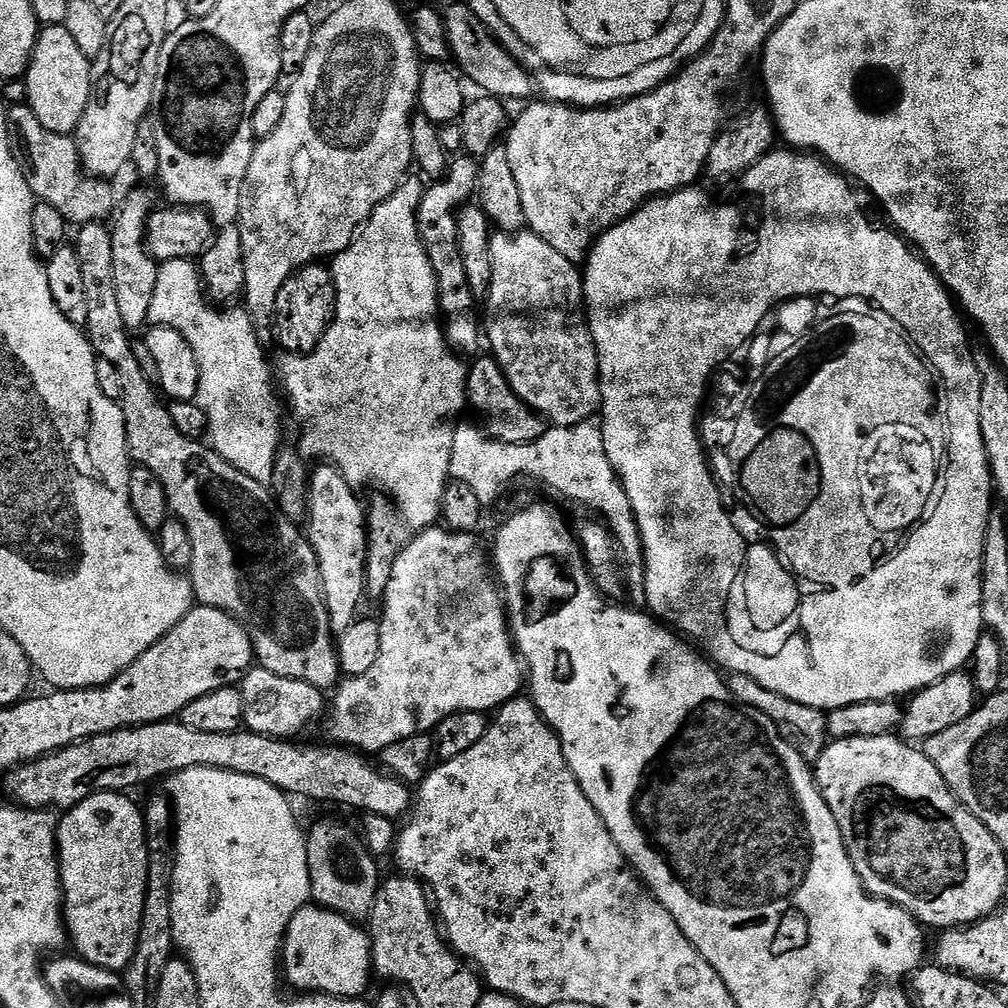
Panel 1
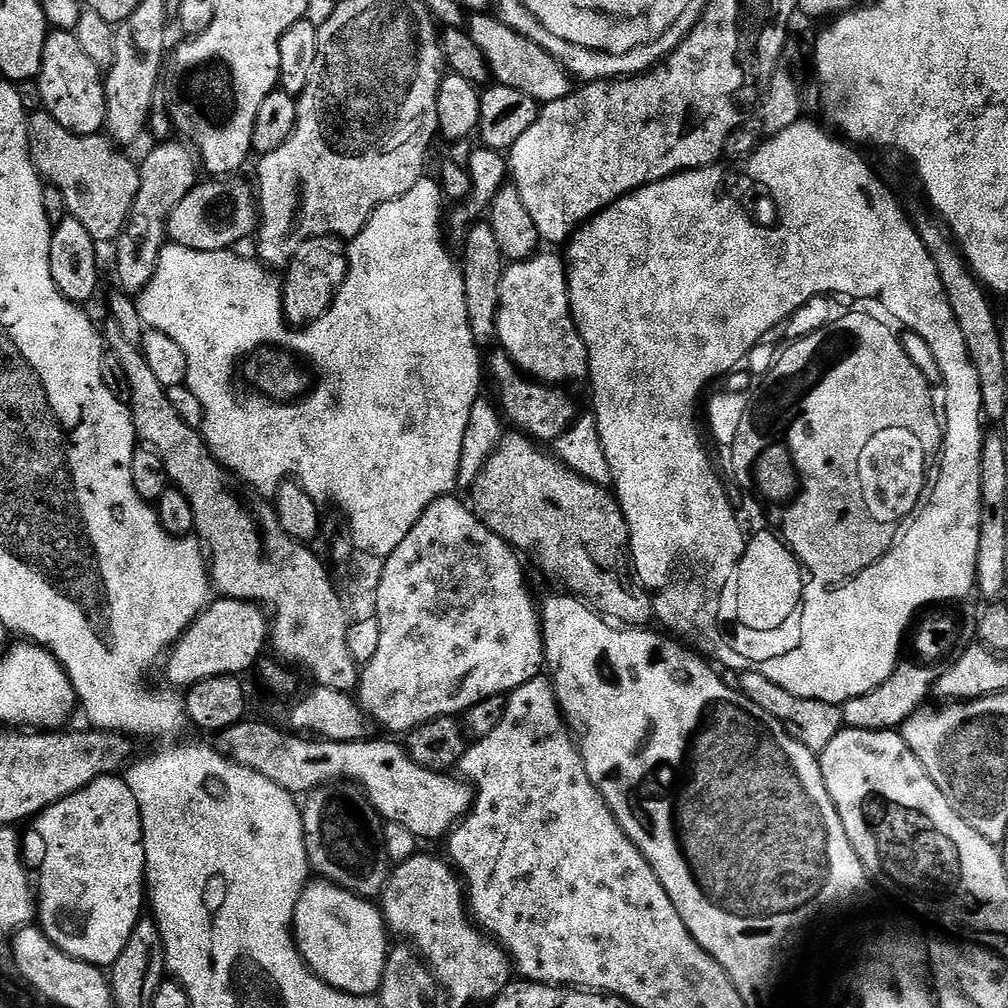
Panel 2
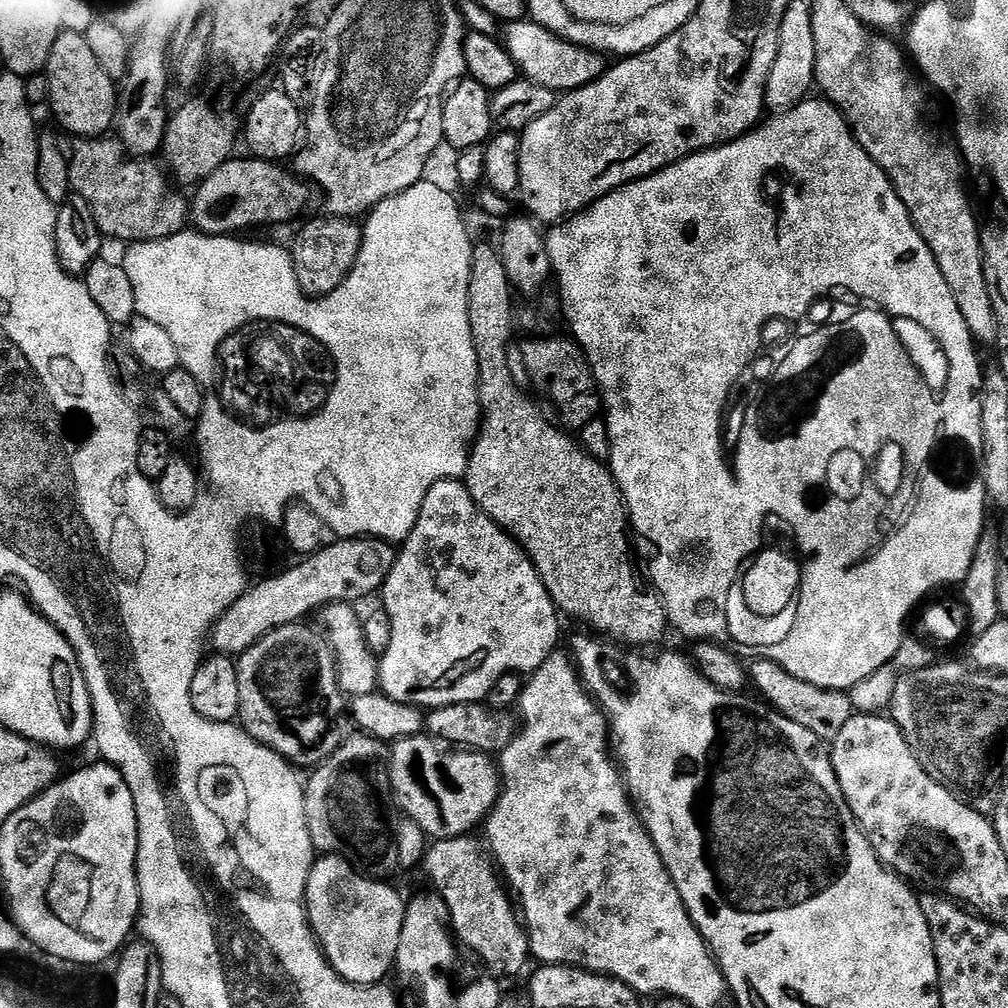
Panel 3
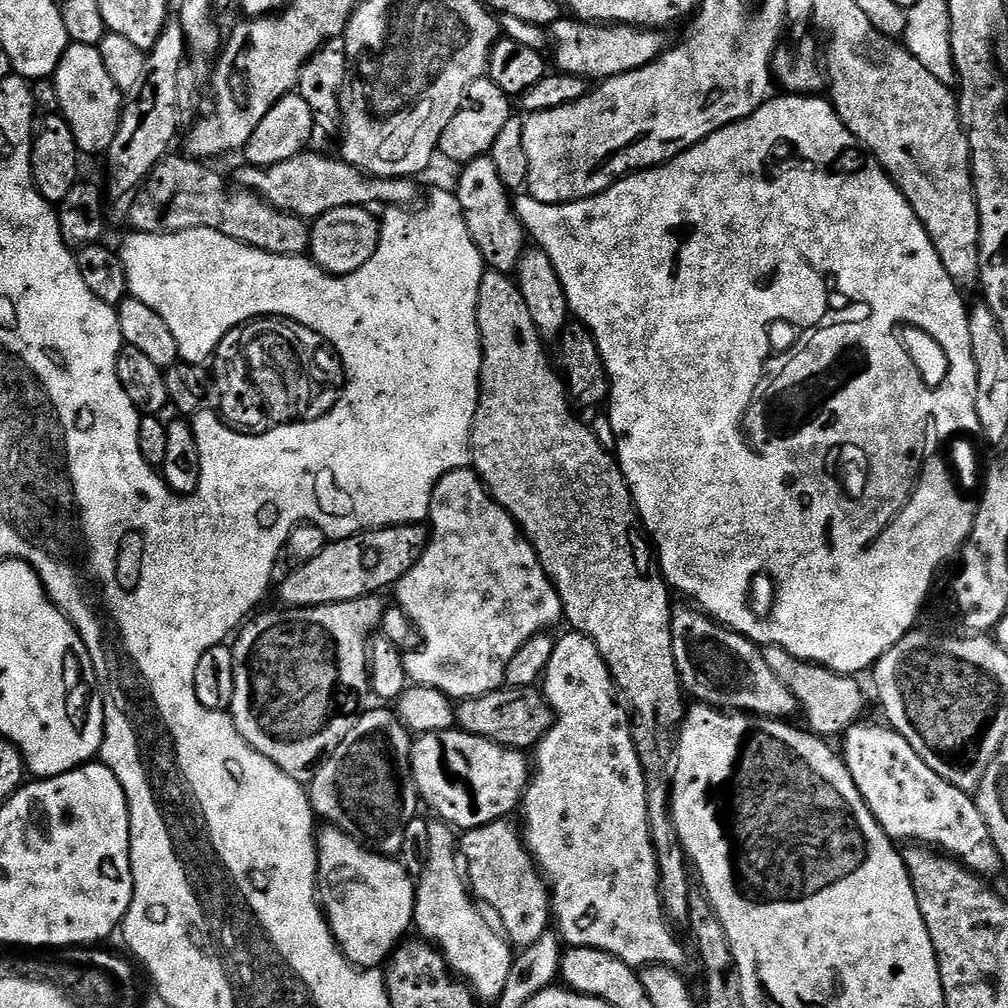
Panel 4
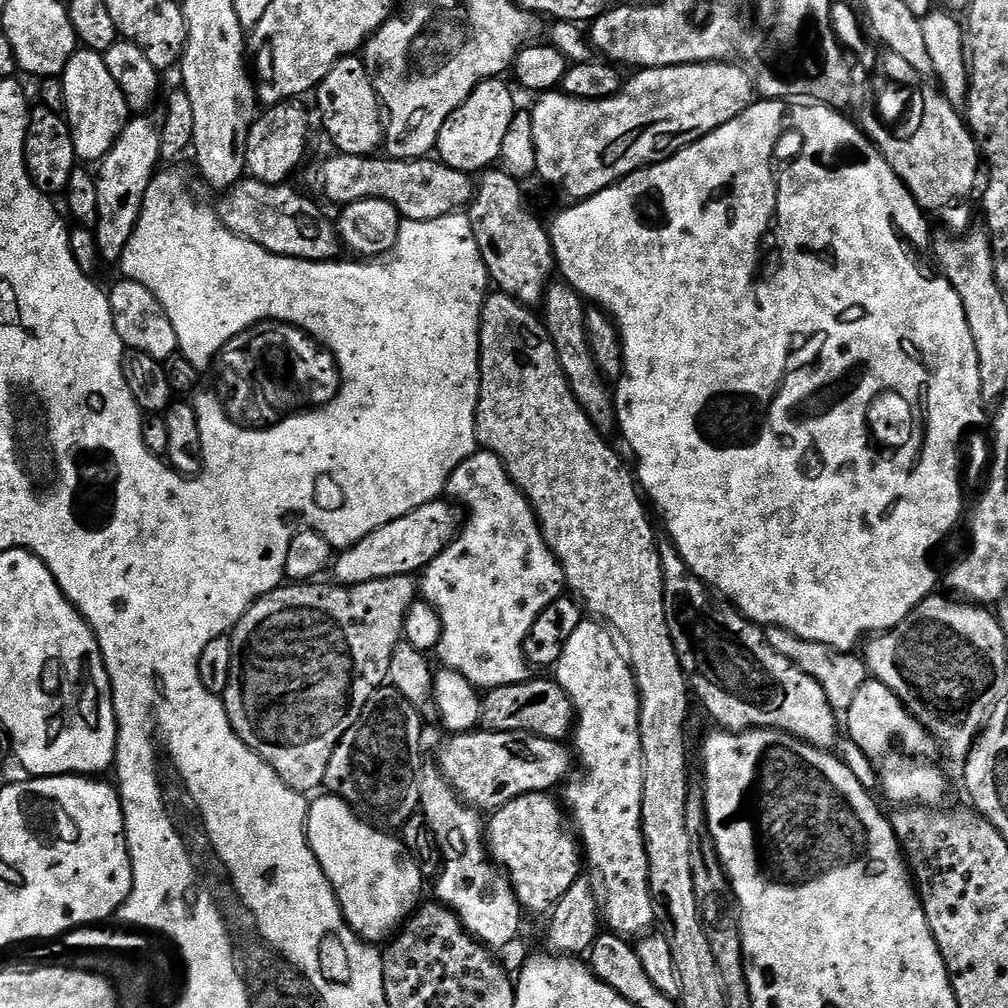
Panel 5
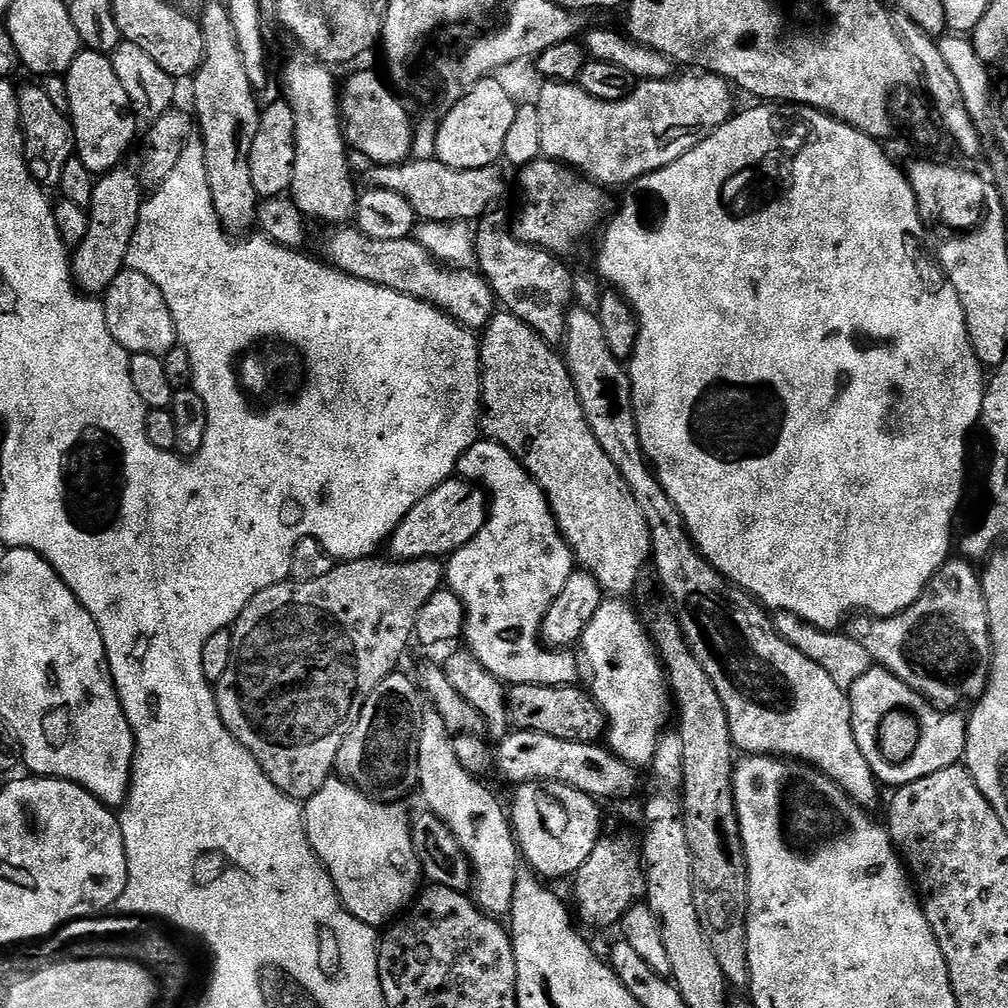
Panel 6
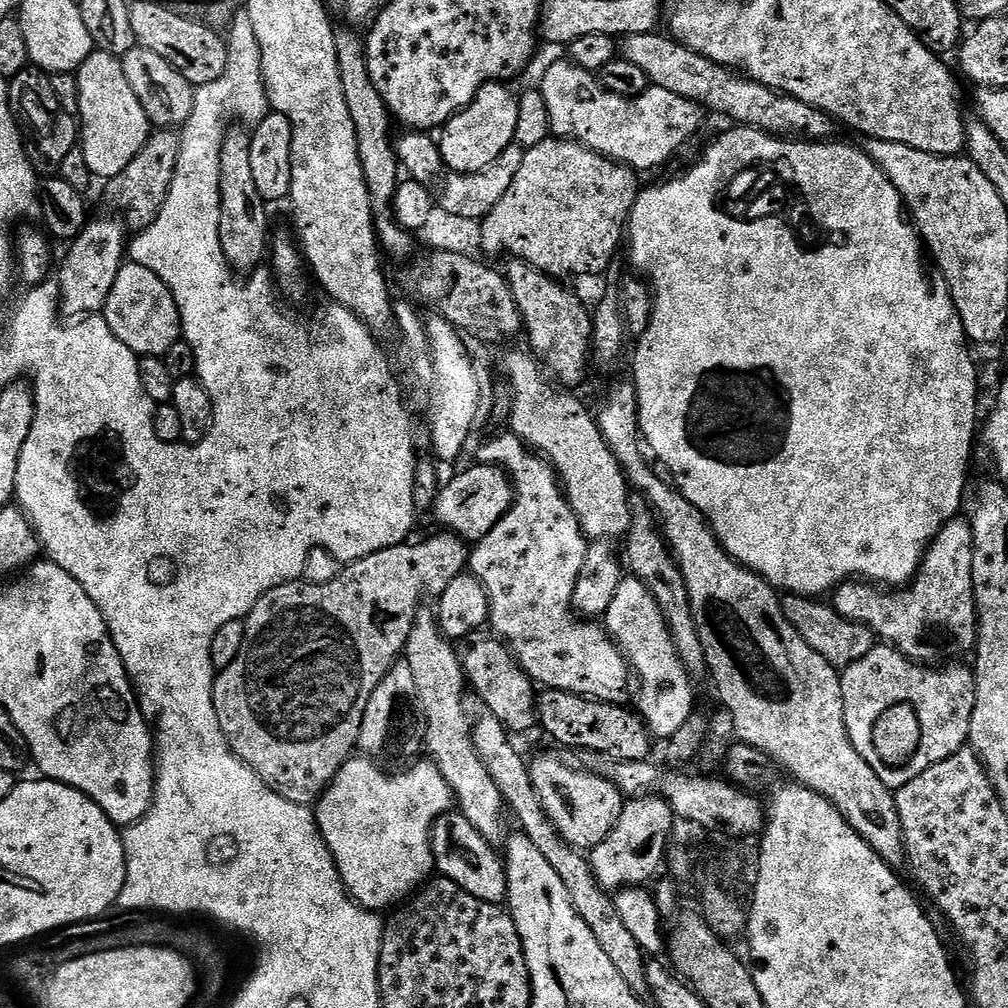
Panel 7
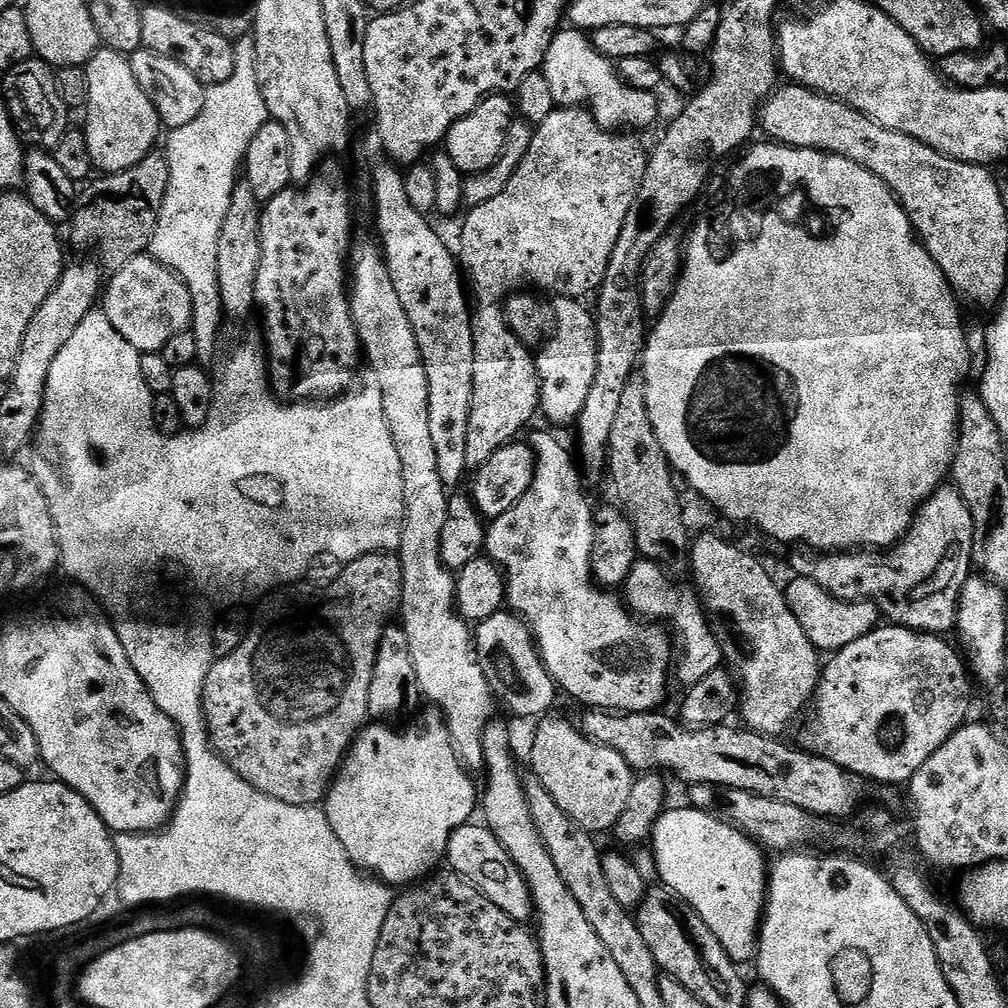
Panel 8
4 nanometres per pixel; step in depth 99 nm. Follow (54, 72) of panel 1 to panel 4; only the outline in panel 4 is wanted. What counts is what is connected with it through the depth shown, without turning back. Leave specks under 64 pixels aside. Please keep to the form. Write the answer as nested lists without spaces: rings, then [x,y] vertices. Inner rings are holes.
[[[69,43],[66,54],[62,54],[62,62],[58,62],[54,83],[56,100],[60,103],[59,115],[64,117],[70,130],[74,130],[74,142],[81,153],[88,155],[89,152],[92,156],[107,153],[110,142],[114,142],[114,134],[118,134],[120,113],[126,100],[110,79],[99,47]]]

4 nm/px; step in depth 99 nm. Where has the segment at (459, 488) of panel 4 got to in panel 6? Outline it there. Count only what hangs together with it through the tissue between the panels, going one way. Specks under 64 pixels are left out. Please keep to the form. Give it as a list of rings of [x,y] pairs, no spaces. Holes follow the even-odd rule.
[[[477,438],[462,454],[456,472],[463,479],[479,484],[490,497],[488,520],[480,533],[446,560],[447,587],[460,596],[468,613],[463,634],[463,639],[468,640],[467,651],[508,686],[537,684],[559,688],[575,685],[576,675],[582,672],[581,661],[577,657],[576,661],[571,651],[553,650],[542,643],[542,629],[550,606],[554,598],[562,594],[562,586],[566,586],[568,576],[574,571],[572,548],[560,533],[546,494],[518,457],[491,438]]]

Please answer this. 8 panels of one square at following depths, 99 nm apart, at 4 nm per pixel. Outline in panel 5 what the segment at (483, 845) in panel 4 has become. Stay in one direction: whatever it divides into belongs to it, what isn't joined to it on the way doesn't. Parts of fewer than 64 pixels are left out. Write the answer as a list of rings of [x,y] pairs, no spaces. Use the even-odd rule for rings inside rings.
[[[546,792],[519,796],[491,813],[486,824],[489,857],[506,873],[516,901],[525,913],[551,913],[562,894],[566,894],[582,876],[582,849],[566,823],[565,809],[559,803],[556,805],[552,798]]]

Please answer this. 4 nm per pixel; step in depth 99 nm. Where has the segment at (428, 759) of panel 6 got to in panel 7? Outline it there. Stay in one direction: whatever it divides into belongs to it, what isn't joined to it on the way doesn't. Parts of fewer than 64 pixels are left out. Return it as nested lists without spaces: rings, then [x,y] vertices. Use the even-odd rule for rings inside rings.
[[[422,610],[416,615],[406,659],[414,674],[420,708],[424,712],[424,744],[432,763],[438,766],[442,778],[446,778],[458,811],[488,844],[500,846],[510,835],[510,816],[498,786],[494,786],[494,778],[490,778],[490,770],[486,770],[482,758],[478,758],[478,750],[472,741],[473,717],[468,716],[468,708],[464,705],[466,677],[462,656],[452,648],[455,648],[453,641],[444,637],[440,623],[431,611]]]

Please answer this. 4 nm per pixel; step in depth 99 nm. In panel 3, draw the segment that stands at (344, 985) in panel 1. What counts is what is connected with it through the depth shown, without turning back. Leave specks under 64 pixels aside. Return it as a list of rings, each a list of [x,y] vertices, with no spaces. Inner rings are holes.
[[[321,855],[313,863],[310,878],[306,882],[304,909],[308,911],[308,925],[312,928],[312,933],[315,934],[330,966],[351,984],[379,984],[385,979],[387,972],[393,971],[405,907],[406,900],[400,897],[398,889],[391,888],[383,879],[357,872],[350,861],[340,856]]]

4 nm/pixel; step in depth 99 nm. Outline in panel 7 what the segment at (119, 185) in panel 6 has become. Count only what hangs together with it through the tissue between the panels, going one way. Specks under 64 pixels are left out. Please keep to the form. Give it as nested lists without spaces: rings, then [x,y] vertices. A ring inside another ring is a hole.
[[[89,219],[87,226],[67,245],[68,257],[58,275],[60,306],[65,317],[87,318],[103,313],[106,298],[110,298],[110,289],[118,279],[118,270],[122,270],[130,248],[129,229],[125,221],[120,220]]]

